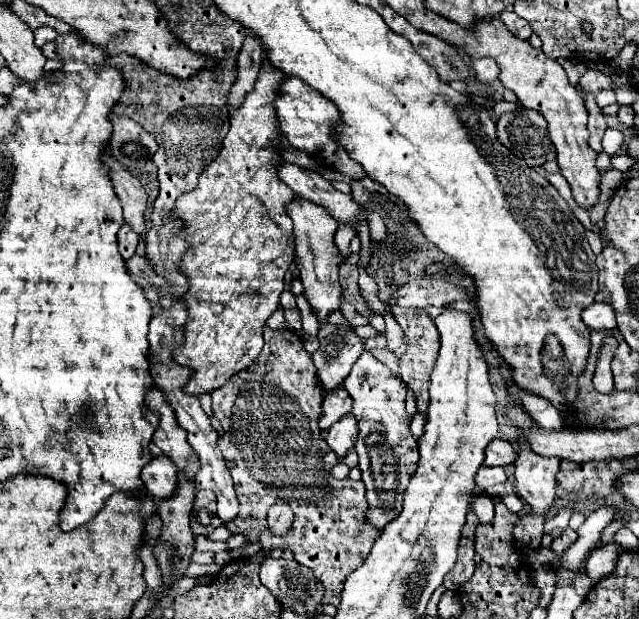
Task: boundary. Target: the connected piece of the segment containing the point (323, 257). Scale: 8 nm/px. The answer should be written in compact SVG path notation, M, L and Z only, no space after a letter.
M296 197L294 201L290 201L286 205L286 213L294 221L294 255L296 255L294 261L300 271L304 295L322 325L326 323L326 317L332 311L340 309L340 297L342 297L342 287L338 283L338 267L344 263L344 257L340 255L334 243L334 233L338 229L338 223L324 207L312 201L306 201L302 197Z

